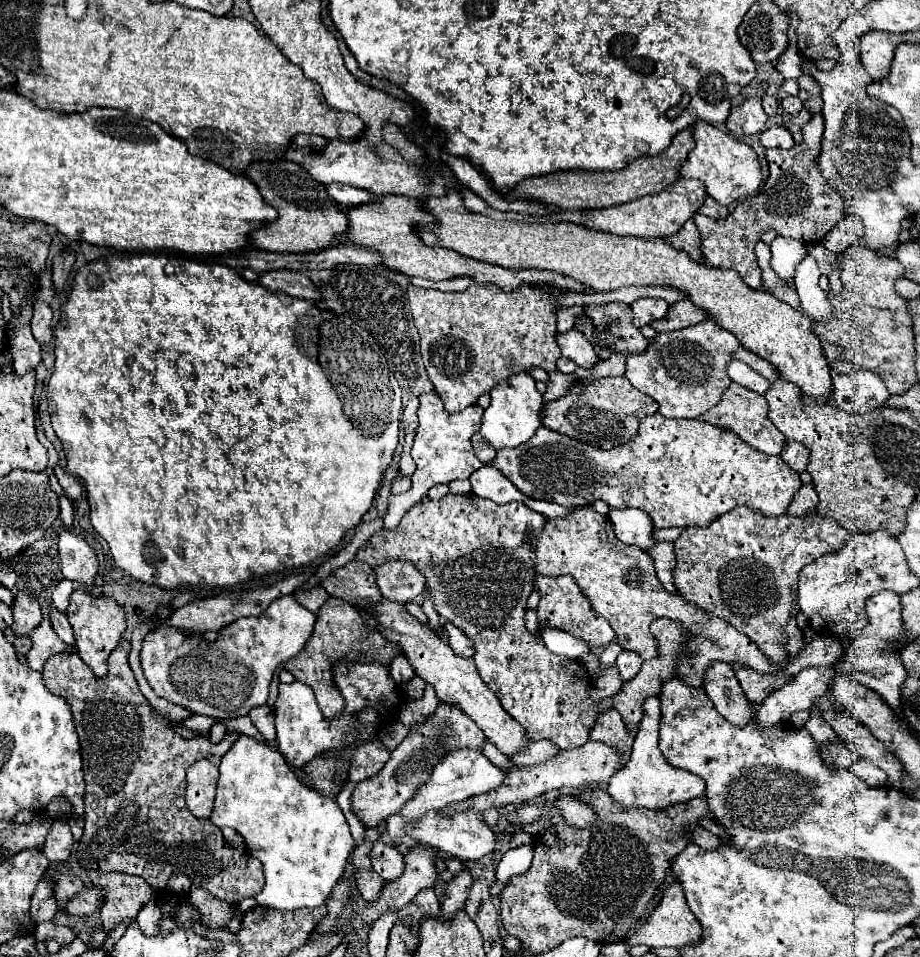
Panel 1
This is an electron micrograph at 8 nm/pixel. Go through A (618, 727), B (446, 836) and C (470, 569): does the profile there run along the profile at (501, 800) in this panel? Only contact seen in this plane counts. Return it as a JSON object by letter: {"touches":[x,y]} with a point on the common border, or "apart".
{"A":{"touches":[610,747]},"B":{"touches":[461,812]},"C":{"touches":[575,747]}}

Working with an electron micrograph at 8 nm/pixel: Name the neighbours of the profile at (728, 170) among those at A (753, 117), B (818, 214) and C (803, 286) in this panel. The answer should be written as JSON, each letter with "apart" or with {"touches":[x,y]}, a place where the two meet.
{"A":{"touches":[729,133]},"B":{"touches":[750,195]},"C":"apart"}

